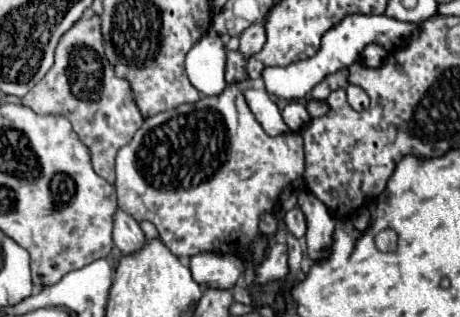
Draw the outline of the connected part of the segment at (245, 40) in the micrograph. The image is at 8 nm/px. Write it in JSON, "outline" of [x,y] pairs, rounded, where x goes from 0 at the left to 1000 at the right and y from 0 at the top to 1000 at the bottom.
{"outline":[[[557,73],[522,104],[522,155],[517,161],[530,174],[530,186],[539,186],[548,167],[561,167],[574,148],[574,136],[578,136],[574,73]]]}

